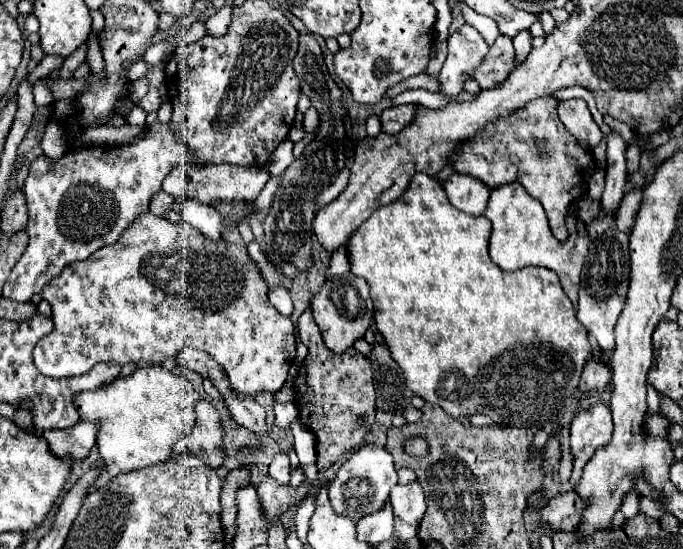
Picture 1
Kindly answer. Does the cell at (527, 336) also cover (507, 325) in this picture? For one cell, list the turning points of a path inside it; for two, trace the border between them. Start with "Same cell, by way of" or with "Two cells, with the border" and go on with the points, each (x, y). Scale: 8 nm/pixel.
Same cell, by way of (517, 332)

